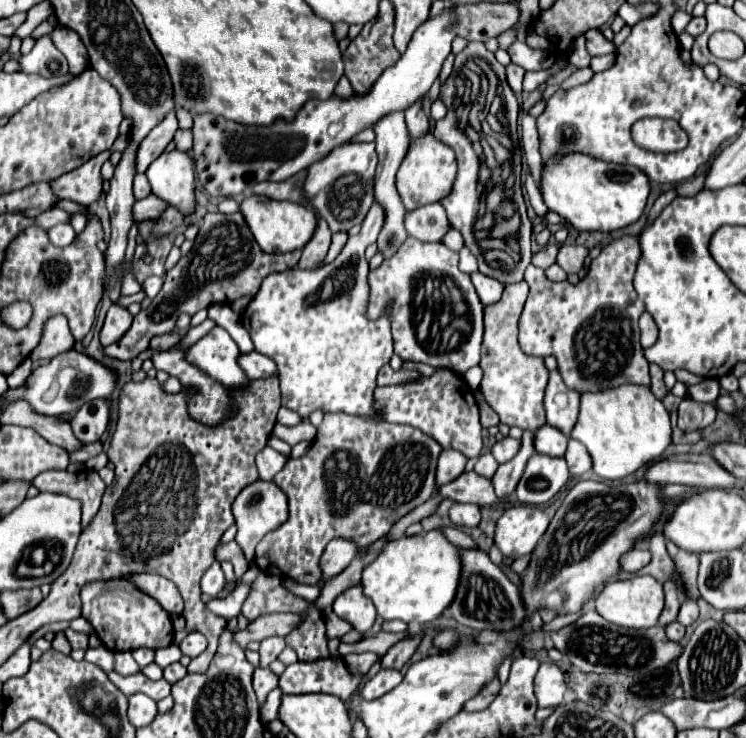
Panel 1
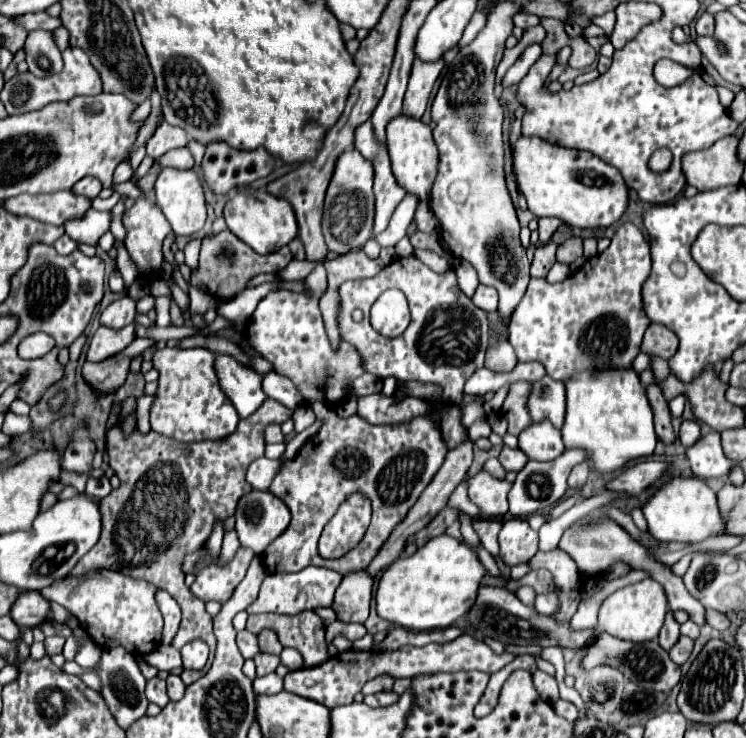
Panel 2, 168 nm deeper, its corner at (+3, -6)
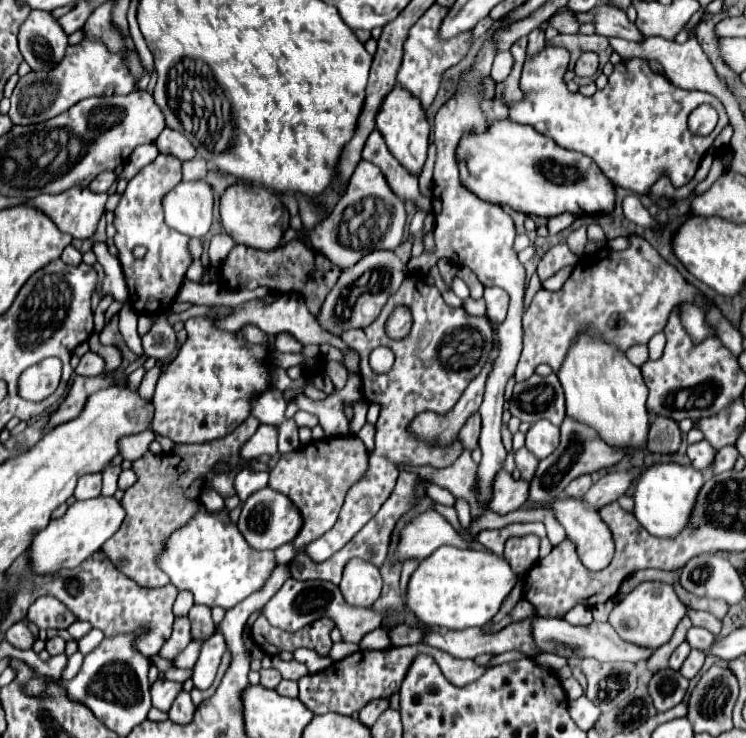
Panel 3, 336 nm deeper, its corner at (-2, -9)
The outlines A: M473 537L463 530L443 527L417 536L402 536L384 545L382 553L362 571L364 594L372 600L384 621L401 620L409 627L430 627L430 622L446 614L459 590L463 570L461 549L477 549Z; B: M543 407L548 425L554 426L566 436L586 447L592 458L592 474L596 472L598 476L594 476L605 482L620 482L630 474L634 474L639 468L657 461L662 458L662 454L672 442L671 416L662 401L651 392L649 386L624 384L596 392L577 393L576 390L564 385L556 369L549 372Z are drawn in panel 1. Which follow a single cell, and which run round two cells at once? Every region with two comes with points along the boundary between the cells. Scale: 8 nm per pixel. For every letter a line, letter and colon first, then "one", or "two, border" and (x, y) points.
A: two, border (439, 530), (450, 540), (460, 549)
B: two, border (580, 393), (578, 415), (571, 427), (570, 436)

